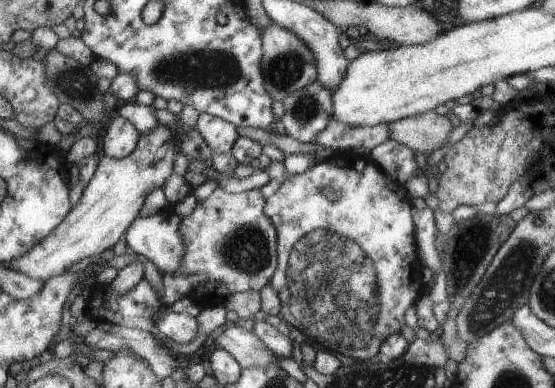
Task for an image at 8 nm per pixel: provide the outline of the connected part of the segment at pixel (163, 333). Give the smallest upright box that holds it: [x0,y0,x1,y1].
[154,309,197,344]

